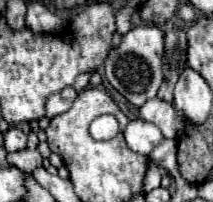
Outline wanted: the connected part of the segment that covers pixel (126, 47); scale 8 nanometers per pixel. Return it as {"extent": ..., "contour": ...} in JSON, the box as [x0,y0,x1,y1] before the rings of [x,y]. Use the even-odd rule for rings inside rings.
{"extent":[106,25,164,107],"contour":[[[138,25],[130,29],[122,43],[108,53],[106,59],[106,79],[110,85],[122,93],[132,105],[140,107],[148,99],[154,99],[164,77],[162,77],[162,55],[164,55],[164,33],[156,25]]]}

